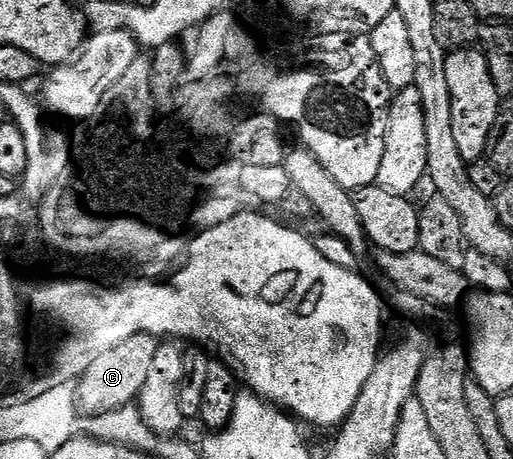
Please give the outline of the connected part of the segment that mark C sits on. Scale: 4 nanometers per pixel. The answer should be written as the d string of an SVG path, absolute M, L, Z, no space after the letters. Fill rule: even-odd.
M126 334L119 344L111 346L107 352L98 352L86 364L82 378L77 381L77 403L81 411L86 414L104 413L133 405L141 397L142 388L148 382L148 370L154 368L159 345L155 337L145 334Z

